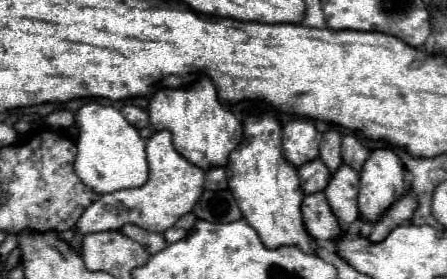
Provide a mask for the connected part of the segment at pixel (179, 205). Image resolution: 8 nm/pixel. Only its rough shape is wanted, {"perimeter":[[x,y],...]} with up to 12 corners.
{"perimeter":[[170,134],[146,142],[142,188],[102,194],[78,234],[166,232],[204,190]]}

